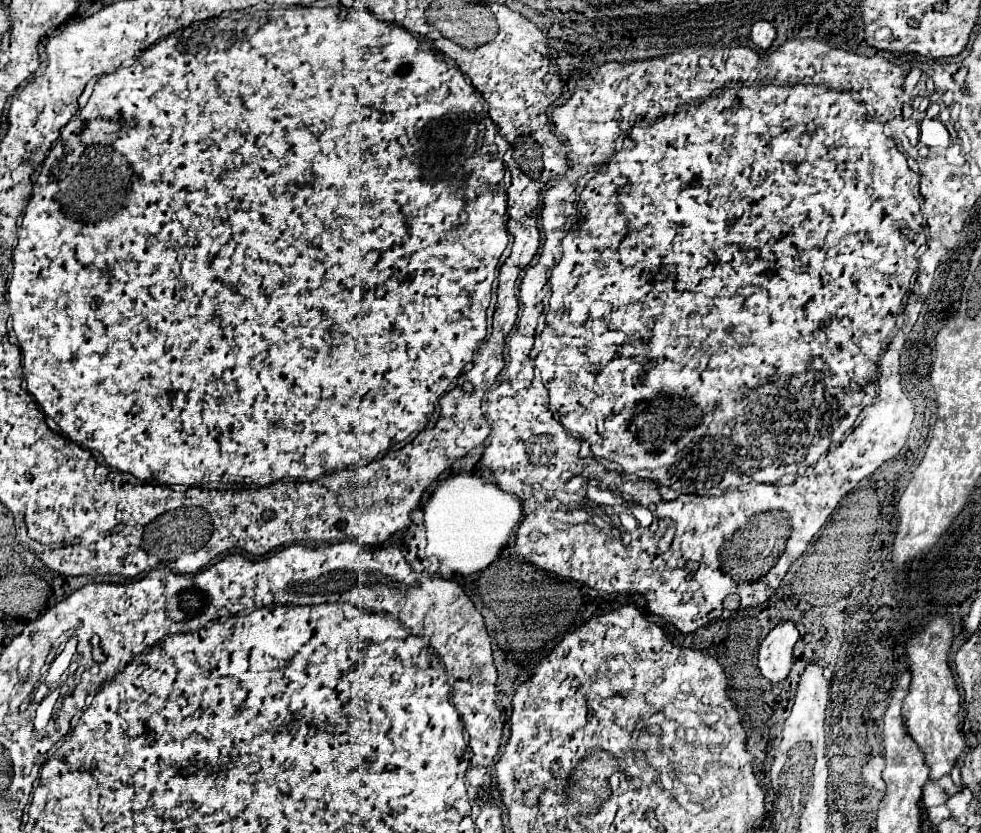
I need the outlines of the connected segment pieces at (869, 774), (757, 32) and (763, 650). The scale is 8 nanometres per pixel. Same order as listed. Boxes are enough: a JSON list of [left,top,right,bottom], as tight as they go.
[[861,758,885,790],[751,20,775,50],[759,620,799,682]]

